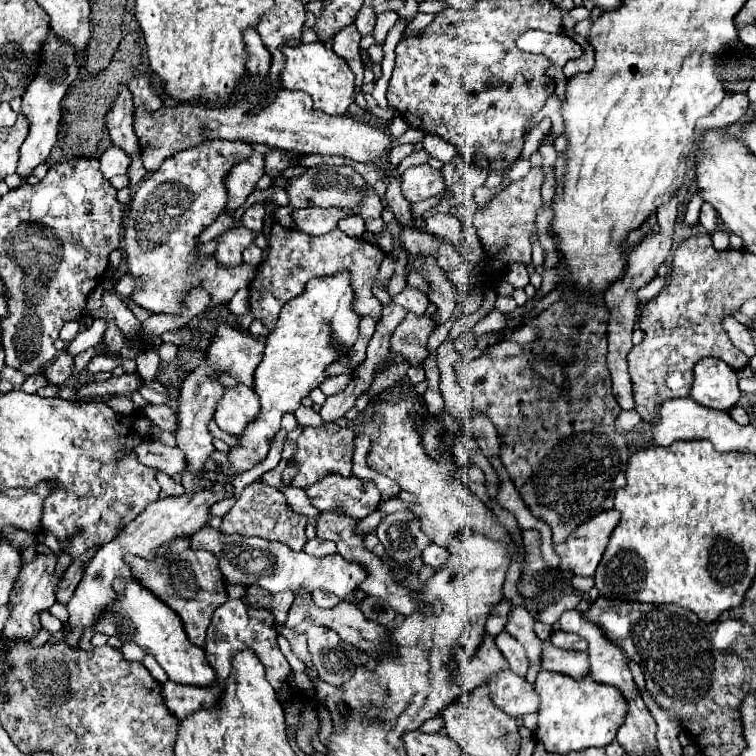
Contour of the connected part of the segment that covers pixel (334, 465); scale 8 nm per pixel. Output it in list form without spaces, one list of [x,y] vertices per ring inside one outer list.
[[[330,423],[330,425],[304,429],[296,441],[296,453],[290,459],[290,463],[292,465],[296,463],[294,467],[298,469],[298,473],[290,481],[290,485],[306,489],[328,471],[340,473],[342,477],[352,475],[352,451],[354,451],[354,431],[348,431],[346,427],[338,427],[338,425]]]

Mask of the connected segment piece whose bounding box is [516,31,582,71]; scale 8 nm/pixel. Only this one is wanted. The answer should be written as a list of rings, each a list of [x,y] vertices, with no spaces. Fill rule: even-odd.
[[[526,31],[516,39],[516,47],[526,53],[542,53],[554,63],[554,71],[562,69],[568,61],[582,55],[580,43],[570,39],[564,33],[544,33],[544,31]]]

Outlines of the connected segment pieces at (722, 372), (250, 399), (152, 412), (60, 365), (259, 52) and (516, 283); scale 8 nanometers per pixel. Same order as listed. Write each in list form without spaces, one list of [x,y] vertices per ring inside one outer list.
[[[704,357],[694,367],[694,385],[690,397],[710,409],[732,409],[740,399],[736,371],[722,359]]]
[[[236,385],[230,387],[228,393],[220,399],[214,421],[222,431],[240,437],[242,431],[258,417],[258,413],[260,397],[256,395],[256,391],[246,385]]]
[[[148,403],[146,407],[142,407],[142,413],[152,419],[162,431],[176,431],[176,417],[172,417],[172,411],[168,409],[168,405],[152,405]]]
[[[68,351],[66,353],[58,353],[54,357],[54,361],[50,365],[46,365],[46,369],[44,369],[44,377],[48,379],[48,383],[52,383],[52,385],[68,383],[68,379],[72,377],[74,359],[76,359],[76,355],[68,353]]]
[[[248,29],[248,33],[244,33],[244,37],[246,37],[248,51],[252,53],[252,59],[248,59],[248,71],[254,77],[266,77],[270,71],[270,61],[272,61],[270,51],[260,41],[260,35],[256,33],[256,29]]]
[[[512,263],[512,265],[506,269],[504,277],[506,277],[506,281],[508,281],[514,289],[524,289],[524,287],[530,283],[530,275],[528,275],[524,263]]]

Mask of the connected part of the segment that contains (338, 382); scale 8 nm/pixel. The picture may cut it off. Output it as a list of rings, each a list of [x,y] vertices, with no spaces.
[[[334,375],[334,377],[328,377],[328,381],[324,381],[324,385],[320,385],[320,389],[326,395],[336,395],[336,393],[344,391],[350,381],[352,381],[350,375]]]

